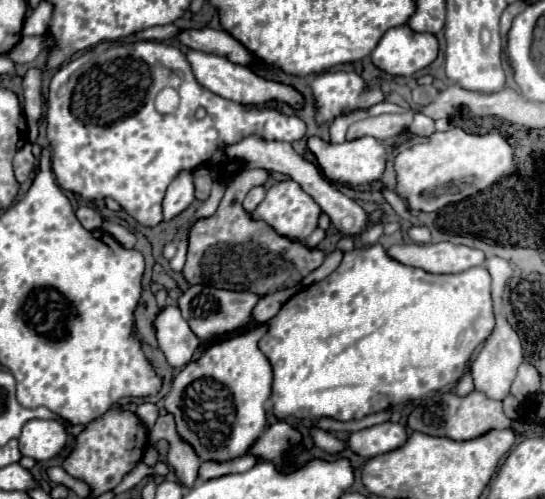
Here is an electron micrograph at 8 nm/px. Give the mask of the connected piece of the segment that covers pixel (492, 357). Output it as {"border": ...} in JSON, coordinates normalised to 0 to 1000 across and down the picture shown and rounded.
{"border":[[[912,627],[912,639],[923,647],[923,655],[908,655],[905,671],[894,679],[886,699],[875,707],[875,719],[868,723],[868,735],[864,735],[864,756],[872,764],[875,784],[886,784],[894,796],[919,804],[934,792],[934,776],[945,760],[945,747],[952,731],[960,727],[960,695],[945,663],[938,663],[938,651],[927,643],[923,627]]]}

